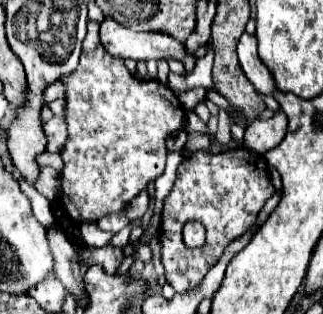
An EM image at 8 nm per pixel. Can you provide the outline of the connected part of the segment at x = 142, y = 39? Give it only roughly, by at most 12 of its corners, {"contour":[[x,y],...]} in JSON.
{"contour":[[107,17],[101,45],[115,57],[179,59],[195,57],[165,33],[133,33]]}

